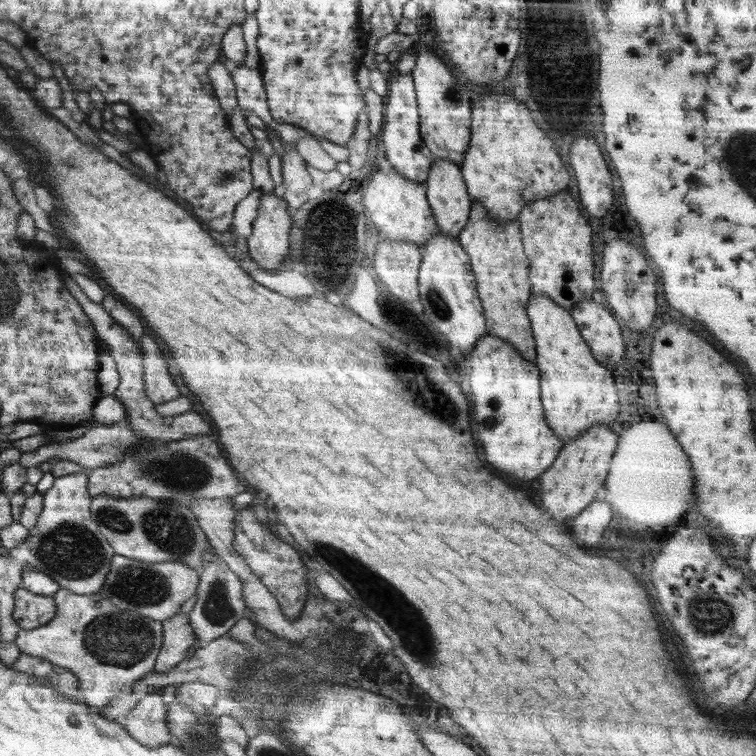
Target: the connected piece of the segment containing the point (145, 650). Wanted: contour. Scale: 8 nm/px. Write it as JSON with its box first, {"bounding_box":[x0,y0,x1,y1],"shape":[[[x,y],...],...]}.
{"bounding_box":[14,587,164,709],"shape":[[[60,587],[52,597],[57,606],[54,619],[35,630],[20,630],[14,643],[24,654],[43,658],[74,673],[86,704],[98,709],[105,707],[114,697],[127,695],[136,682],[155,670],[155,662],[164,638],[164,628],[160,622],[135,612],[124,612],[100,596],[100,593],[81,595]]]}

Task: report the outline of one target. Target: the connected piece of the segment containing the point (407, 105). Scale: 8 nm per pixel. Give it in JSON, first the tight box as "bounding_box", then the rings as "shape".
{"bounding_box":[381,73,435,183],"shape":[[[408,73],[390,78],[386,97],[381,138],[382,144],[385,146],[386,157],[392,165],[392,169],[399,172],[404,178],[424,183],[428,178],[430,167],[434,164],[435,158],[428,147],[424,145],[420,136],[420,115],[413,76]]]}

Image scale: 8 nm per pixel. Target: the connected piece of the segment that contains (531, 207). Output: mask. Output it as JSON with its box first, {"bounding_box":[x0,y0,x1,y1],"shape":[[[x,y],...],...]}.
{"bounding_box":[516,188,597,311],"shape":[[[568,188],[550,198],[523,206],[516,218],[522,235],[525,255],[529,260],[532,295],[544,295],[567,311],[584,299],[597,298],[592,256],[592,230],[580,213]]]}

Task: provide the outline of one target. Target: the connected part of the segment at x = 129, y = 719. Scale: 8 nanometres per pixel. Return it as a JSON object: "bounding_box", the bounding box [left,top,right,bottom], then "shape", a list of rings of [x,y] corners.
{"bounding_box":[125,689,173,748],"shape":[[[162,689],[151,692],[126,715],[125,731],[138,743],[158,748],[173,741],[165,723],[167,705],[161,699]]]}

